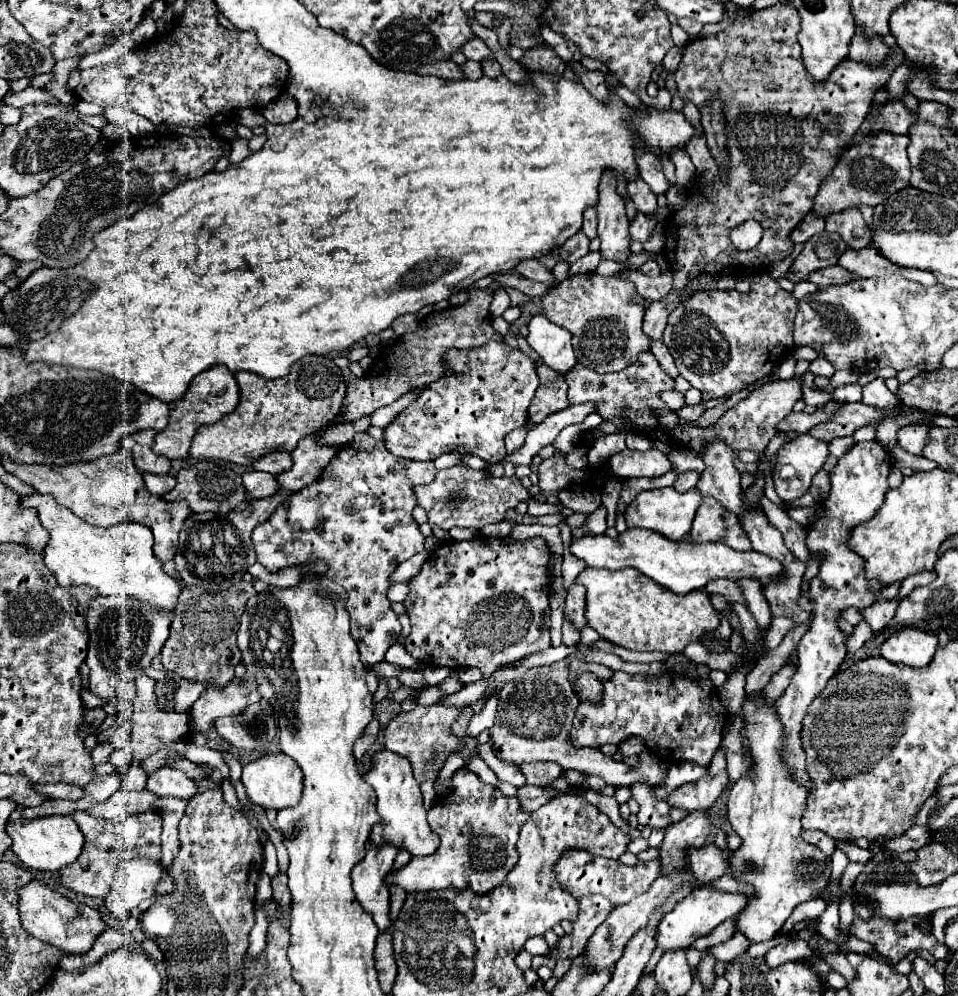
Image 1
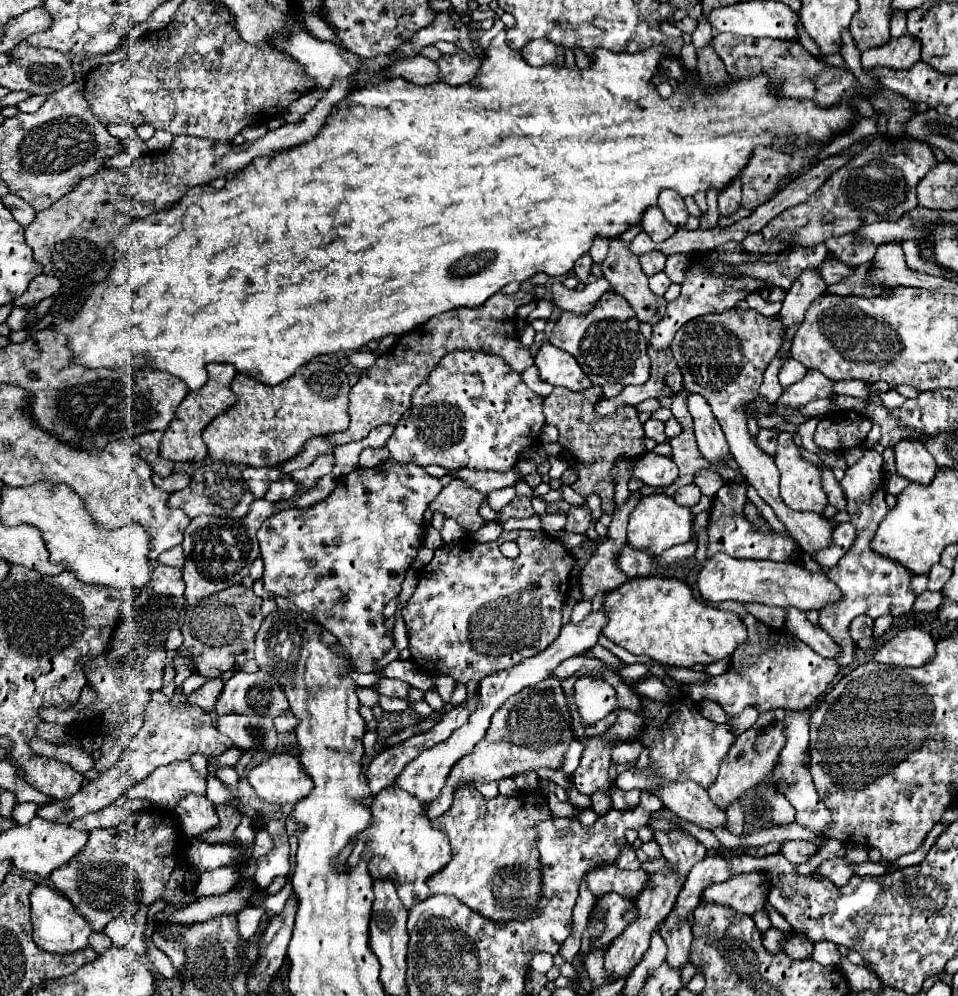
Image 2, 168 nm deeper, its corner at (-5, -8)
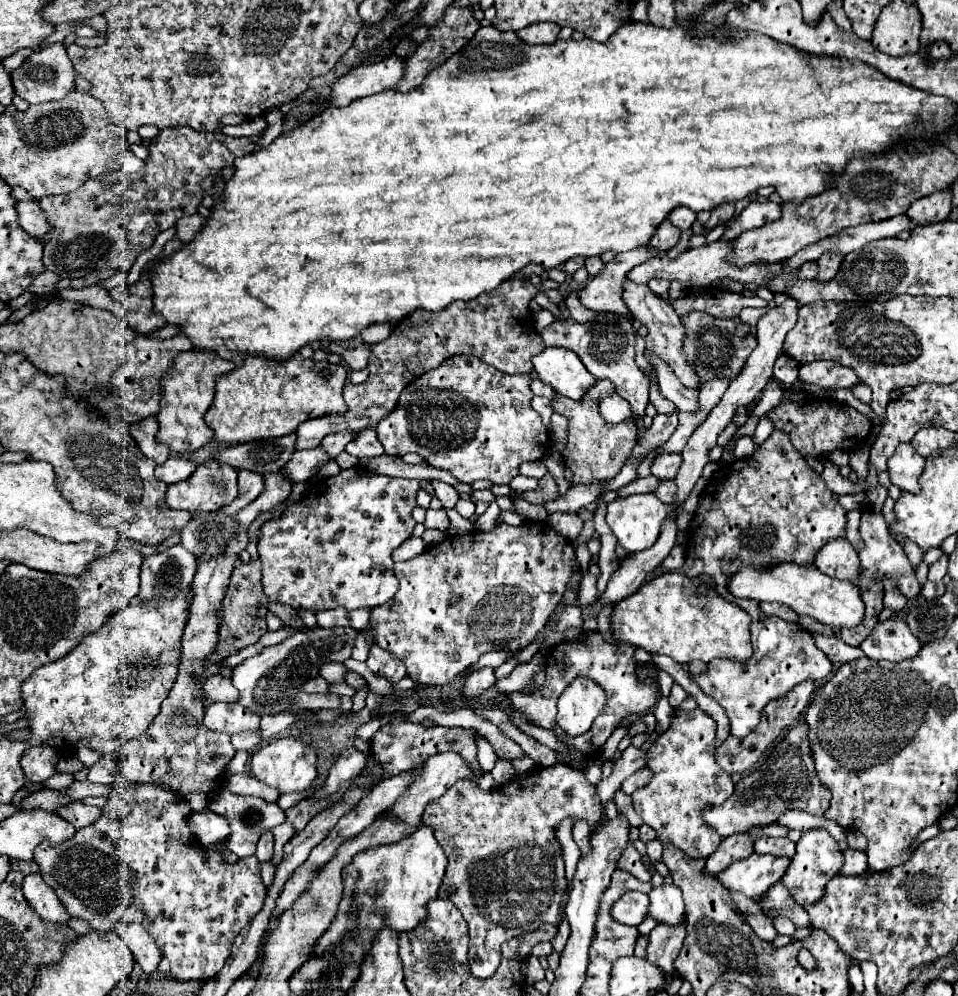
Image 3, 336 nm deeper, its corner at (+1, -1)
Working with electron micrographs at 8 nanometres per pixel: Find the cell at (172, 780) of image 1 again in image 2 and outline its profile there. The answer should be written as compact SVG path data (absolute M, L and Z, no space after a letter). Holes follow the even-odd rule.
M187 794L183 800L179 800L179 804L175 806L175 814L187 838L199 838L203 832L219 824L215 806L207 802L207 796L199 796L199 794Z

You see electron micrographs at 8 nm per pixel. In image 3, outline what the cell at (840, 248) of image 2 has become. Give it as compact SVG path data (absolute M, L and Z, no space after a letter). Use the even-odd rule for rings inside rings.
M825 253L825 255L821 255L821 259L817 261L819 263L819 275L817 275L817 279L819 281L833 279L837 275L837 271L839 271L839 265L841 265L843 257L845 255L837 255L837 253Z

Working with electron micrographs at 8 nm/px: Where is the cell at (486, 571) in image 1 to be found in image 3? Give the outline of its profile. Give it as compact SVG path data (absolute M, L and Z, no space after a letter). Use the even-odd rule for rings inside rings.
M525 523L521 527L511 527L511 525L497 525L491 533L481 533L481 531L471 531L467 535L447 535L445 541L425 549L421 555L417 555L415 559L409 559L409 561L403 561L403 563L395 563L395 577L399 579L399 591L395 593L393 601L381 605L381 607L375 607L371 611L371 623L367 629L373 631L373 637L375 637L375 643L383 649L387 649L389 653L393 653L395 657L399 657L405 665L407 665L407 675L421 683L421 685L445 685L445 683L451 683L457 675L461 675L467 667L475 665L477 659L483 655L483 653L489 653L489 651L511 651L511 653L517 653L521 649L525 649L529 643L533 643L533 639L537 637L537 633L545 627L545 623L549 621L551 613L555 611L557 603L561 601L563 597L563 591L565 591L565 585L569 581L569 575L577 569L577 559L575 559L575 551L571 547L571 543L567 539L563 539L549 523Z

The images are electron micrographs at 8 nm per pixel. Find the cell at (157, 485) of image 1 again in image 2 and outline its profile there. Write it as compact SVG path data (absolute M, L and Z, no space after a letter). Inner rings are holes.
M173 472L169 476L159 476L159 474L153 474L153 482L157 488L165 490L167 494L173 494L177 490L183 490L189 486L191 482L191 476L185 474L185 472Z

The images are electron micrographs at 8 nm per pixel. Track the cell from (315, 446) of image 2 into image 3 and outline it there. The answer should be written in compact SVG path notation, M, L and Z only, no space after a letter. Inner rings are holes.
M285 435L279 439L263 439L263 441L251 441L235 447L221 449L217 453L217 461L227 463L235 469L249 469L255 473L269 473L269 471L279 471L281 465L285 465L295 449L297 435Z

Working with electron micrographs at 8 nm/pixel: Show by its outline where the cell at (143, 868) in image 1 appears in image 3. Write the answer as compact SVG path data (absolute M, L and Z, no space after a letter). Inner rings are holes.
M117 923L115 931L127 943L127 947L131 949L137 965L141 965L143 973L145 975L153 975L157 971L157 965L159 965L159 959L161 959L161 951L153 943L151 935L147 935L147 931L139 923Z

